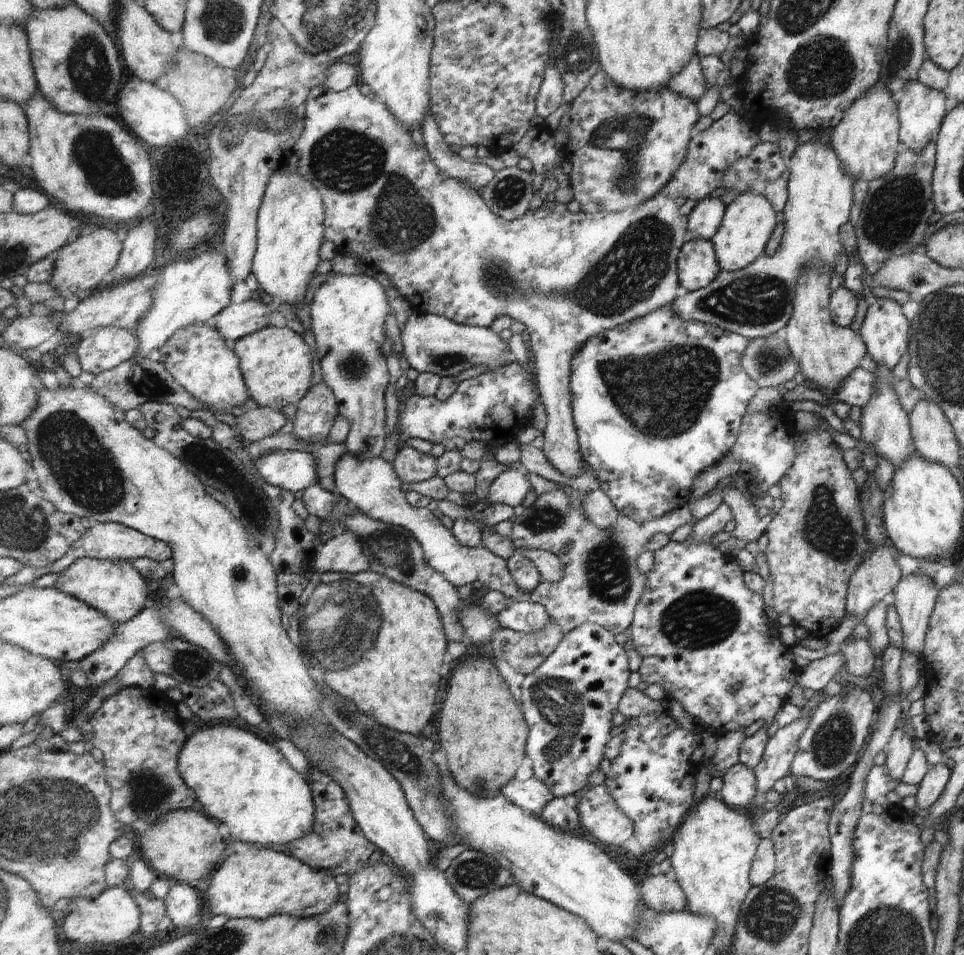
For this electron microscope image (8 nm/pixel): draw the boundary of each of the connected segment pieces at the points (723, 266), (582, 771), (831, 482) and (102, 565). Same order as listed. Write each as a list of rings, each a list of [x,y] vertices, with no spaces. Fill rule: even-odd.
[[[744,192],[726,206],[722,223],[717,229],[717,234],[711,239],[720,269],[727,272],[740,271],[765,255],[777,220],[777,214],[767,198],[760,194]]]
[[[587,623],[565,636],[558,651],[524,684],[524,716],[532,728],[527,755],[534,761],[535,777],[544,780],[558,797],[573,800],[576,792],[590,784],[590,774],[605,760],[605,751],[612,737],[612,718],[620,712],[620,704],[630,689],[630,658],[614,633],[597,623]]]
[[[813,430],[798,434],[797,454],[793,461],[792,467],[784,474],[781,479],[780,488],[782,496],[778,500],[776,514],[771,518],[770,525],[765,531],[768,536],[768,547],[765,555],[768,557],[768,567],[770,568],[770,580],[772,581],[772,602],[773,608],[778,615],[786,614],[794,621],[794,626],[802,627],[808,633],[809,637],[814,639],[824,639],[833,631],[835,625],[842,619],[845,614],[845,599],[847,598],[847,589],[849,588],[850,578],[855,569],[864,561],[866,555],[873,550],[873,545],[868,541],[865,521],[863,518],[863,509],[861,508],[861,498],[859,489],[855,481],[851,478],[851,470],[843,460],[842,450],[838,448],[831,434],[824,430]]]
[[[89,557],[78,560],[59,576],[57,588],[86,601],[91,608],[106,613],[118,624],[137,618],[146,610],[144,606],[150,598],[148,580],[130,561],[102,561]]]

